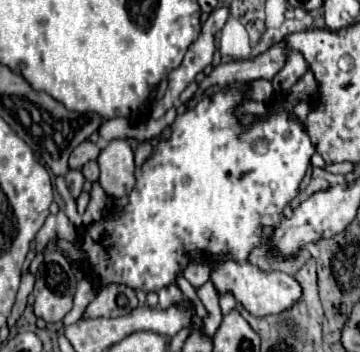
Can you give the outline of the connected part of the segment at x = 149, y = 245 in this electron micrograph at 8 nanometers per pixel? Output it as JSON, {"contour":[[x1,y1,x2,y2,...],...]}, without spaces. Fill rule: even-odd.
{"contour":[[228,84,212,96,204,96,192,110,178,114,170,126,172,136,168,140,160,136,152,156,140,168,136,168,136,186,128,194,128,204,116,210,112,216,92,222,80,232,80,244,84,252,82,264,96,288,124,284,146,294,160,292,162,288,176,284,176,278,182,274,182,270,190,262,198,260,198,256,224,254,232,262,248,264,248,256,262,240,262,218,266,214,282,214,284,208,292,204,300,192,300,182,310,168,310,158,316,152,316,146,312,146,312,140,304,130,304,122,290,110,256,116,256,122,242,124,236,108,248,100,248,90,250,84],[242,182,260,186,236,188,236,198,232,198,232,194,226,198,228,184,242,186]]}

